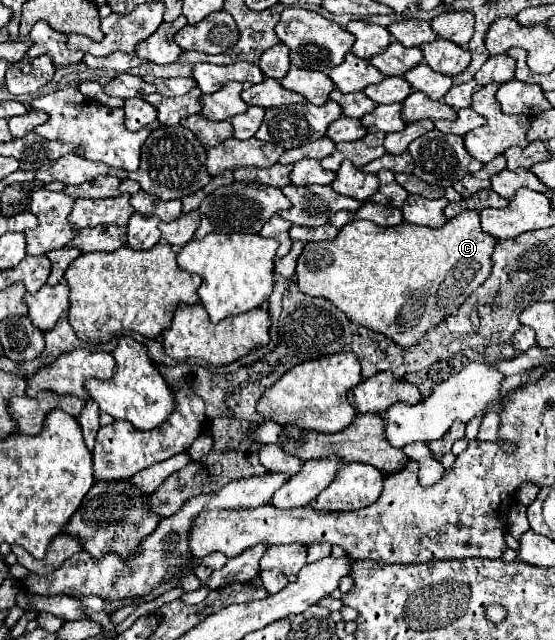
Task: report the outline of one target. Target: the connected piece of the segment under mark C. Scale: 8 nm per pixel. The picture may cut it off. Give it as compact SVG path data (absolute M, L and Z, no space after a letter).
M462 211L440 229L410 223L384 229L372 221L352 221L334 241L306 243L298 259L296 283L306 295L330 299L352 323L384 331L388 339L408 347L488 279L494 245L496 239L480 229L476 211Z

